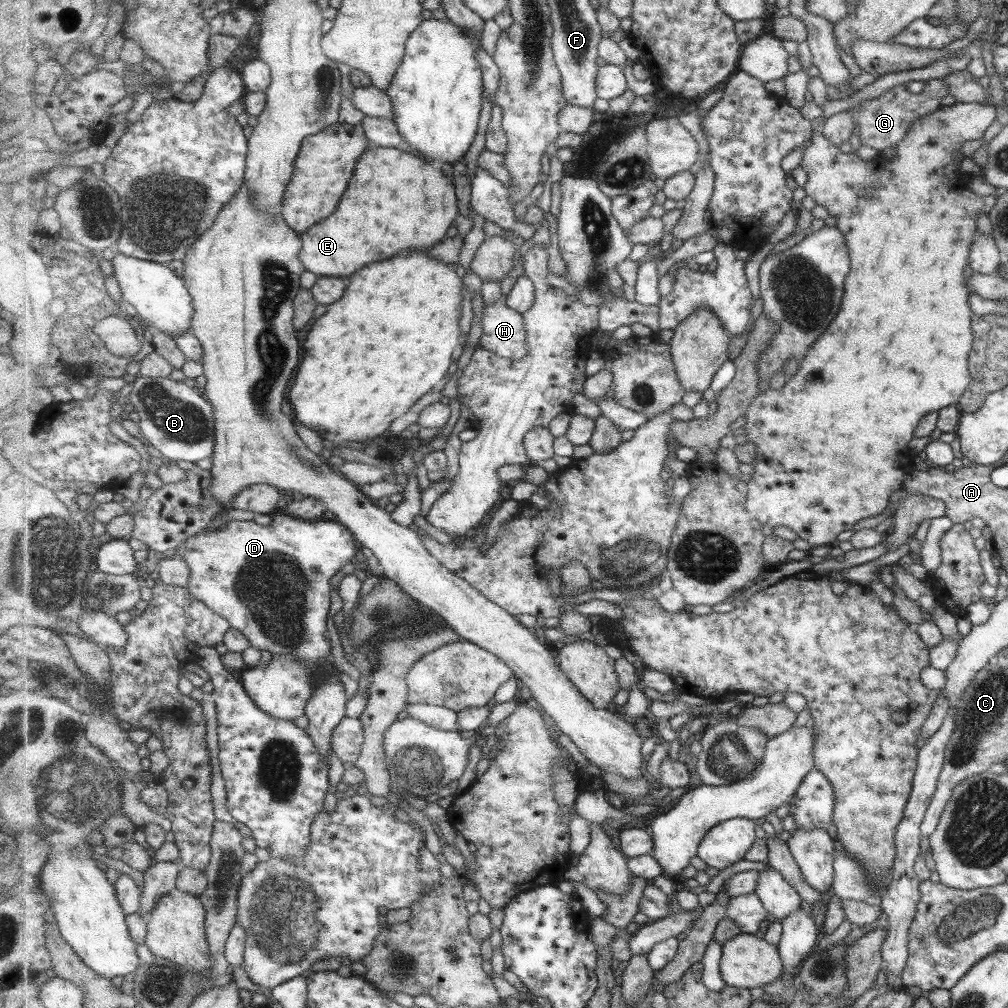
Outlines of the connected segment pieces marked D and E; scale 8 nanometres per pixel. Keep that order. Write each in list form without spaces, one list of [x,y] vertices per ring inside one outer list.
[[[276,511],[272,514],[273,521],[269,525],[259,525],[253,521],[239,521],[232,520],[225,522],[221,526],[213,529],[211,531],[206,531],[204,533],[199,533],[196,535],[191,535],[187,537],[176,550],[177,554],[182,557],[185,562],[189,565],[191,569],[190,581],[188,584],[188,589],[192,595],[201,602],[212,608],[217,614],[223,615],[231,624],[233,628],[240,630],[249,638],[250,643],[253,648],[259,650],[268,650],[272,655],[282,655],[285,653],[295,653],[300,659],[304,661],[309,661],[310,663],[321,663],[322,669],[324,670],[324,676],[316,688],[316,692],[312,696],[312,699],[308,702],[308,707],[306,708],[306,716],[309,718],[308,727],[306,732],[311,736],[313,743],[317,746],[317,751],[327,759],[329,763],[329,750],[333,749],[333,733],[338,726],[340,726],[341,721],[347,715],[347,707],[350,698],[347,697],[347,692],[345,692],[345,686],[341,683],[338,678],[339,672],[336,670],[331,659],[331,644],[329,644],[329,639],[327,639],[327,618],[329,618],[329,608],[331,608],[331,578],[341,570],[341,566],[353,562],[355,554],[357,554],[357,544],[355,544],[354,534],[345,525],[328,521],[324,518],[318,521],[313,520],[303,520],[301,518],[295,518],[294,516],[289,516],[284,511]]]
[[[369,145],[365,154],[359,159],[357,172],[343,196],[337,212],[323,220],[319,226],[313,226],[307,236],[303,238],[304,247],[301,250],[301,262],[307,271],[318,277],[312,286],[313,296],[321,304],[333,304],[343,298],[347,284],[341,276],[351,276],[355,270],[371,264],[381,262],[391,256],[397,256],[405,248],[431,248],[447,238],[447,230],[456,225],[456,218],[460,215],[459,200],[456,184],[443,172],[440,165],[426,162],[424,158],[393,147]]]

